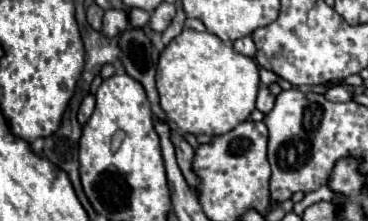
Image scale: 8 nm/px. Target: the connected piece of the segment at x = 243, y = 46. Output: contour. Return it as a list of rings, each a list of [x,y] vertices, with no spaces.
[[[245,36],[245,38],[239,38],[233,42],[233,48],[239,52],[239,54],[245,54],[245,56],[255,56],[255,44],[251,40],[251,36]]]

